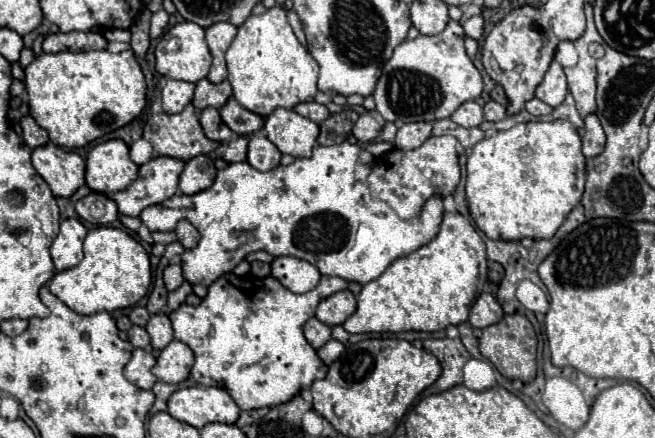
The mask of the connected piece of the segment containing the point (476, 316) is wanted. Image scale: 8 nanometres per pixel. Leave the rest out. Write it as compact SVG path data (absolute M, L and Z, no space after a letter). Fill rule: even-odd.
M482 294L472 306L468 322L472 328L488 328L488 326L500 322L502 316L504 316L504 312L502 312L502 306L498 304L498 300L492 294Z

